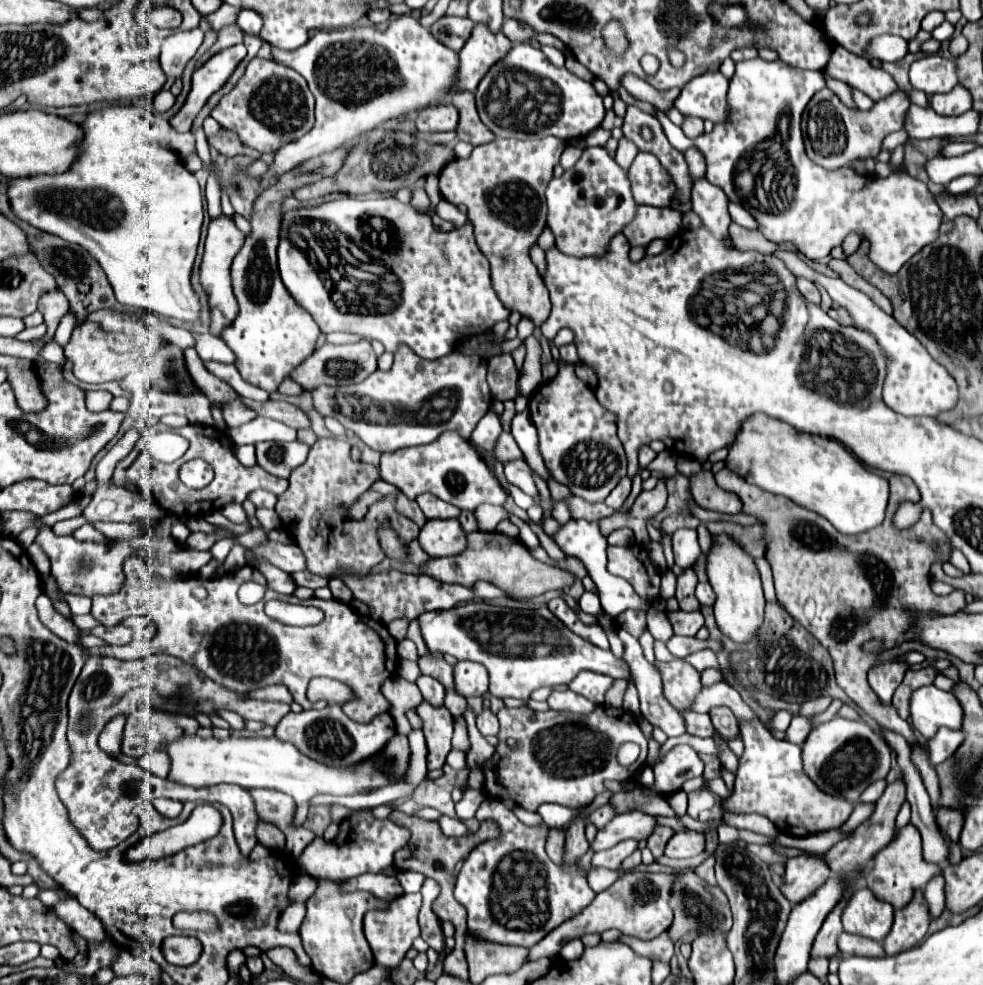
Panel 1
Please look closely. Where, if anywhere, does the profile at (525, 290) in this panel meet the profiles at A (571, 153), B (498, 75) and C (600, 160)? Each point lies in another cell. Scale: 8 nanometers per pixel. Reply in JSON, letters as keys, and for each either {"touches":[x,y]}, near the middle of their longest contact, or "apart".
{"A":{"touches":[561,153]},"B":{"touches":[533,139]},"C":{"touches":[546,202]}}

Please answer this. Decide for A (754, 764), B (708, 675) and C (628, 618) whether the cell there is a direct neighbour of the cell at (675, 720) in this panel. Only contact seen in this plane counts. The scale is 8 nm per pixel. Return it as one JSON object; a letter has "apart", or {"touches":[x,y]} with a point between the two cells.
{"A":"apart","B":"apart","C":{"touches":[628,632]}}

